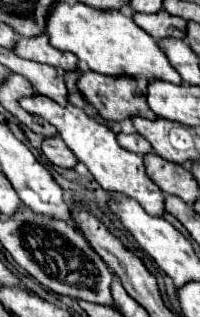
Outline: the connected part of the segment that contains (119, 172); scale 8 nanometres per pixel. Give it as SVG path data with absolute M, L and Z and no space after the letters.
M34 95L34 97L22 97L22 107L28 113L36 113L42 115L50 125L54 125L58 129L58 135L64 139L64 143L70 147L70 151L78 157L78 161L82 161L88 171L94 175L94 179L100 183L102 189L108 189L108 193L124 193L126 197L136 199L142 209L150 215L162 215L164 213L164 195L162 191L146 177L144 173L144 165L142 165L142 157L136 153L130 153L128 149L122 149L116 141L116 135L112 133L112 129L108 129L106 125L98 123L94 117L90 117L84 109L74 107L74 105L58 105L56 101L44 97L44 95Z

